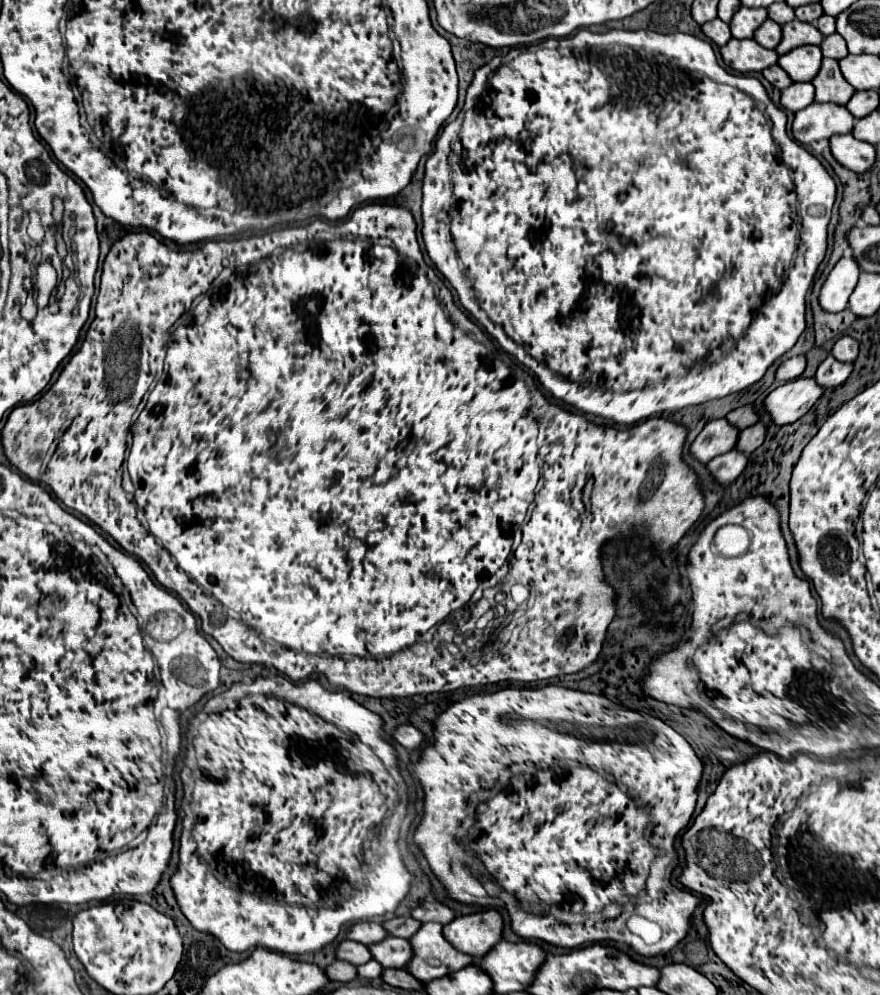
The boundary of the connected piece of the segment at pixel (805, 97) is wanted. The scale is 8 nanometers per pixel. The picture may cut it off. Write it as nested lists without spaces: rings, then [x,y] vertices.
[[[791,83],[785,91],[781,91],[781,105],[793,113],[811,105],[813,99],[815,89],[811,83]]]

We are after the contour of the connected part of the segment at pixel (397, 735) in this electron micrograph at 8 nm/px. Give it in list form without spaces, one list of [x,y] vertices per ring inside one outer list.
[[[399,725],[395,731],[393,731],[393,739],[403,745],[405,749],[415,749],[423,743],[423,733],[419,729],[415,729],[413,725]]]

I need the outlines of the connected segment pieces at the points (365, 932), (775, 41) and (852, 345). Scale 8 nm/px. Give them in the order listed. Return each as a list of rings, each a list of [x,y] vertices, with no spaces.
[[[363,921],[363,923],[355,923],[349,927],[347,931],[347,939],[353,939],[357,943],[363,945],[371,945],[371,943],[379,943],[387,937],[387,931],[383,929],[383,925],[373,923],[373,921]]]
[[[767,19],[767,21],[757,29],[757,33],[753,35],[753,39],[755,39],[761,47],[765,47],[765,49],[775,49],[775,47],[779,45],[779,41],[781,41],[781,25],[777,25],[775,21]]]
[[[843,335],[835,341],[833,349],[831,349],[831,355],[837,359],[837,361],[843,361],[843,363],[853,363],[855,357],[859,353],[859,345],[853,337],[849,335]]]

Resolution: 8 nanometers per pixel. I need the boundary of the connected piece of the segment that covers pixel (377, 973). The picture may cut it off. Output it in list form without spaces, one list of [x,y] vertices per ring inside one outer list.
[[[367,961],[365,965],[357,967],[359,977],[365,977],[365,979],[377,979],[377,977],[381,977],[381,971],[383,971],[383,967],[377,961]]]

